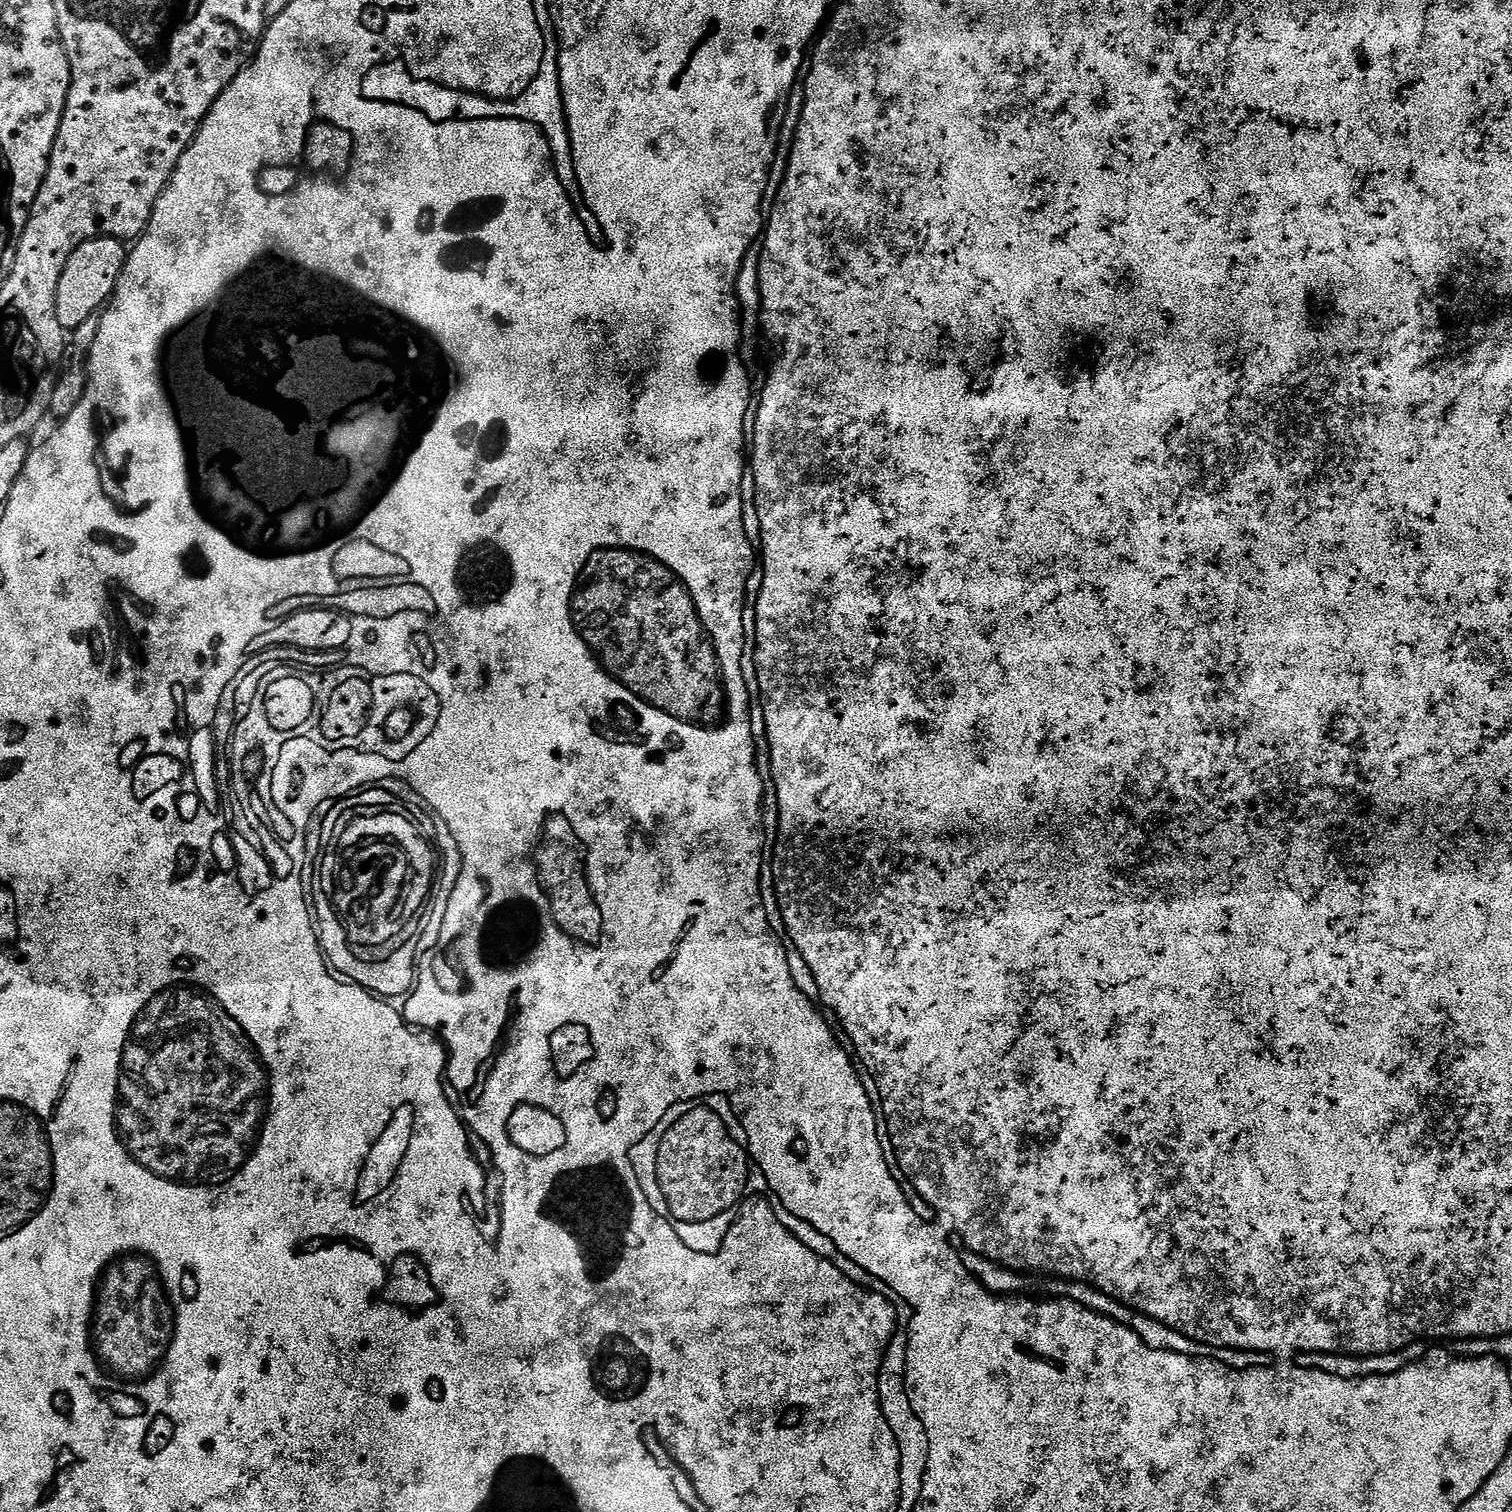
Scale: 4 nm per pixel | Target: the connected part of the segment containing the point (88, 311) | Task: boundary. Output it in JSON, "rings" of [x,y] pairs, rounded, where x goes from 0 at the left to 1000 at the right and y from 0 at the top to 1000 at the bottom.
{"rings":[[[63,156],[54,160],[54,163],[46,168],[44,179],[41,179],[41,184],[38,184],[38,210],[42,218],[48,218],[54,215],[73,199],[82,174],[85,173],[85,167],[83,159],[74,156]]]}

